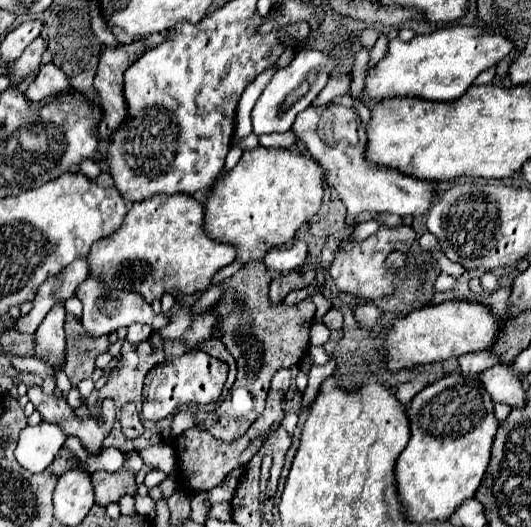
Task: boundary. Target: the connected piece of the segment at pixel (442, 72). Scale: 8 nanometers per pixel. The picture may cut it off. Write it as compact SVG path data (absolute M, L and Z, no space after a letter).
M449 26L425 36L415 36L411 42L391 40L389 54L367 72L365 92L375 98L417 96L433 102L457 100L473 80L487 68L501 62L513 52L515 44L499 32L487 32L479 26Z

